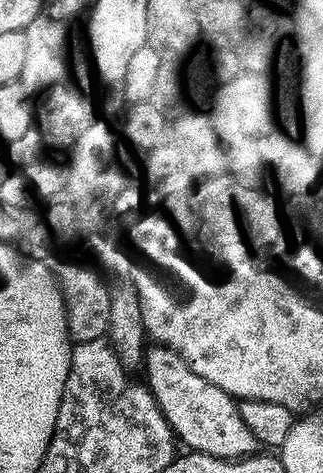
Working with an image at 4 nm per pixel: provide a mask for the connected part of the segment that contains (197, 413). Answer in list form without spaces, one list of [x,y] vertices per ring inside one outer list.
[[[149,344],[144,350],[143,380],[154,395],[158,407],[181,446],[215,457],[250,457],[257,452],[258,442],[250,435],[238,415],[237,402],[222,387],[214,387],[184,362],[175,351],[164,345]]]

